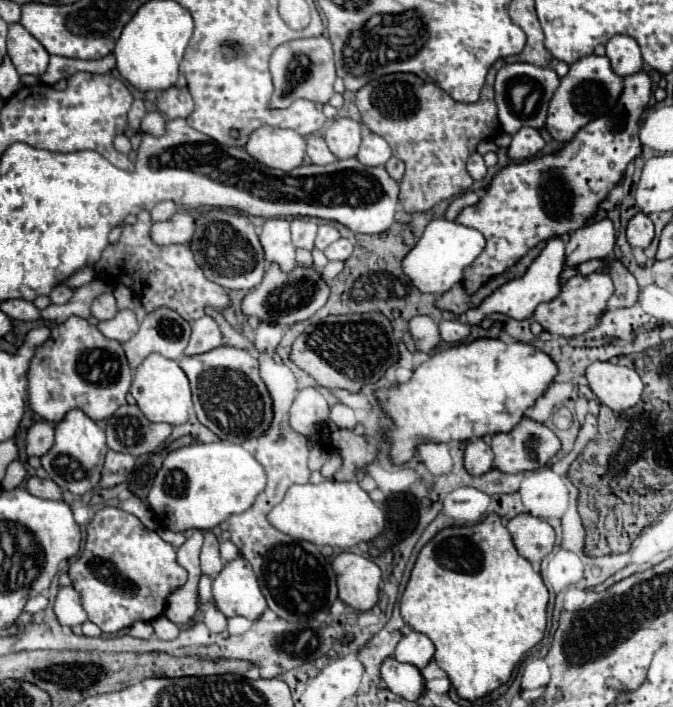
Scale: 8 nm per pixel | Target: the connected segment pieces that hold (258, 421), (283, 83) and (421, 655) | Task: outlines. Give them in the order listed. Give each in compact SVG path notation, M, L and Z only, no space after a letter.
M219 346L209 354L183 356L179 364L191 382L199 422L219 436L219 440L243 444L247 438L259 438L269 430L273 422L273 400L259 376L259 360L253 354L233 346Z
M327 36L317 38L301 38L291 40L275 48L271 56L271 76L273 76L273 108L285 108L297 98L311 100L315 104L327 104L333 96L333 82L335 82L335 64L333 64L333 50Z
M411 632L411 634L403 636L395 648L395 660L413 664L419 670L427 666L427 662L433 658L433 654L435 654L433 642L421 632Z

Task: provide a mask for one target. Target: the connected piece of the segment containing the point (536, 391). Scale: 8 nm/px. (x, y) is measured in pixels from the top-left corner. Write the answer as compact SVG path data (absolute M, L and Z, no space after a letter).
M479 338L467 344L457 344L445 350L435 352L427 362L413 370L413 378L399 388L379 390L377 396L383 398L383 408L393 418L395 426L389 432L393 440L391 458L395 464L405 464L413 458L415 446L419 442L463 442L487 436L509 432L517 422L521 422L527 408L531 408L537 398L541 398L557 376L557 364L549 354L535 348L527 342L503 342L499 338Z

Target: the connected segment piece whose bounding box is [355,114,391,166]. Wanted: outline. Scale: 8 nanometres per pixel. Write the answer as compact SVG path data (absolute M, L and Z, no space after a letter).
M359 114L359 120L355 122L361 124L361 148L359 148L357 160L365 166L383 166L391 158L389 144L363 124L361 114Z

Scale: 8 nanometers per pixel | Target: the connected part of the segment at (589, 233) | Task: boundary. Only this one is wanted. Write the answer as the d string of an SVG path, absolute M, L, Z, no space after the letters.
M611 220L593 222L571 234L571 240L565 244L565 266L561 272L561 284L577 274L577 266L597 258L607 258L615 248L615 228Z

